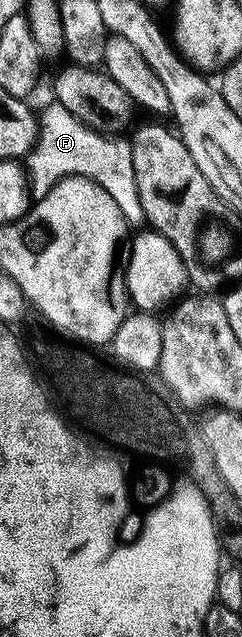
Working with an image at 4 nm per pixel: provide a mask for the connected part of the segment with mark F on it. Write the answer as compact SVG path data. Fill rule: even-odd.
M59 101L50 102L43 111L38 111L35 142L25 156L25 169L29 175L32 199L38 200L46 196L63 178L88 178L105 188L105 192L109 192L113 200L117 200L117 208L121 208L128 227L142 227L145 219L141 196L137 192L137 176L133 168L131 146L118 142L115 138L106 138L106 133L87 126Z

